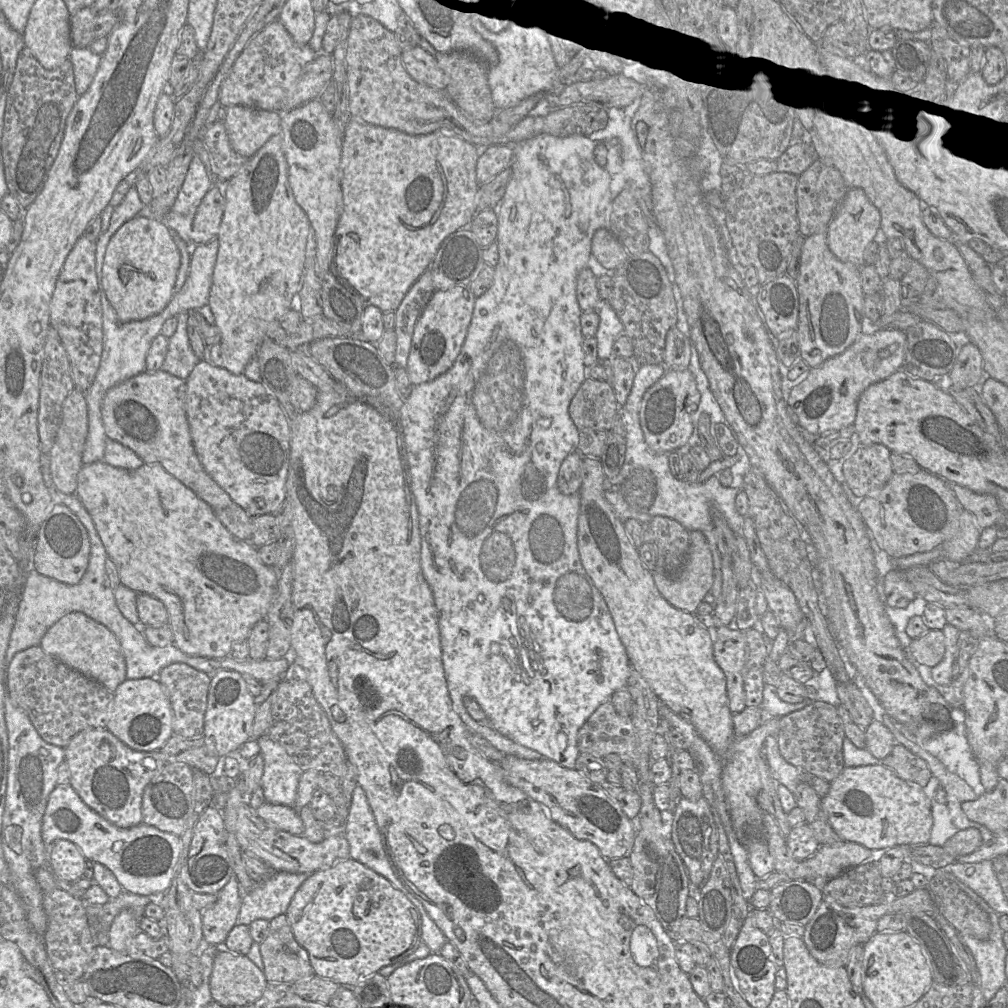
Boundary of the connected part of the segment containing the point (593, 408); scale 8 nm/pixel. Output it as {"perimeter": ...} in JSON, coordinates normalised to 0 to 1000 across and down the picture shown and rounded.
{"perimeter":[[[581,374],[564,402],[564,412],[572,426],[605,428],[615,403],[607,382]]]}

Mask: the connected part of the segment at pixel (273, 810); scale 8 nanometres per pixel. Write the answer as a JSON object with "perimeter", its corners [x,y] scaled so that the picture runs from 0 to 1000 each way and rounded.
{"perimeter":[[[263,796],[253,806],[266,817],[288,827],[301,829],[302,817],[292,801]]]}

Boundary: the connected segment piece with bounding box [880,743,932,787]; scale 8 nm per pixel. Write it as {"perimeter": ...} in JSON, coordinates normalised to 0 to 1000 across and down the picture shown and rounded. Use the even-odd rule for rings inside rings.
{"perimeter":[[[889,737],[883,748],[873,754],[894,773],[914,781],[918,781],[925,770],[920,757],[895,738]]]}

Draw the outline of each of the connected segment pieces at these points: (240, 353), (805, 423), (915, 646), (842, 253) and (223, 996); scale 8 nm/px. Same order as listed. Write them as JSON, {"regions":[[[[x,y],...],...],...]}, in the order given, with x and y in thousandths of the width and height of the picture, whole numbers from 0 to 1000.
{"regions":[[[[279,131],[270,135],[245,158],[241,166],[222,183],[221,191],[223,208],[215,234],[217,246],[206,299],[219,336],[207,345],[207,359],[232,372],[238,372],[242,370],[248,357],[254,354],[266,322],[277,320],[278,314],[295,300],[303,266],[307,220],[294,200],[286,181]]],[[[870,326],[864,331],[854,331],[837,349],[818,357],[814,362],[804,365],[797,376],[785,386],[780,398],[786,416],[807,432],[821,427],[831,427],[845,422],[850,408],[850,399],[855,389],[864,381],[879,376],[894,366],[899,349],[899,330],[890,326]]],[[[921,624],[914,631],[904,635],[898,645],[903,653],[923,663],[929,661],[936,653],[938,635],[935,625]]],[[[842,187],[820,225],[821,245],[835,260],[844,261],[854,266],[858,263],[857,249],[867,238],[873,222],[873,209],[861,197],[858,190],[854,187]]],[[[216,941],[207,973],[213,994],[224,999],[247,997],[260,988],[264,977],[261,963],[245,948]]]]}

